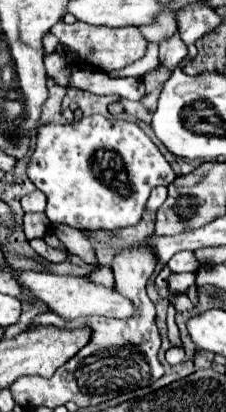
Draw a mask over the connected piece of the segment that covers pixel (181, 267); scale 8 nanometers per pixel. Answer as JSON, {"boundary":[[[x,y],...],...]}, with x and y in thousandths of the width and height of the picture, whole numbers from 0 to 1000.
{"boundary":[[[801,609],[779,614],[739,638],[770,663],[867,660],[885,646],[858,612]]]}

